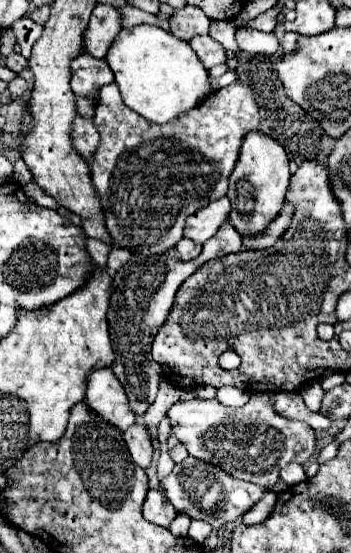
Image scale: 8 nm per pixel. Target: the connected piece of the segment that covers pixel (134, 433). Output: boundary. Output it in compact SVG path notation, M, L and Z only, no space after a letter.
M135 423L123 433L123 441L125 441L133 461L141 469L147 469L151 465L151 457L153 457L153 441L149 441L147 429L143 425Z

